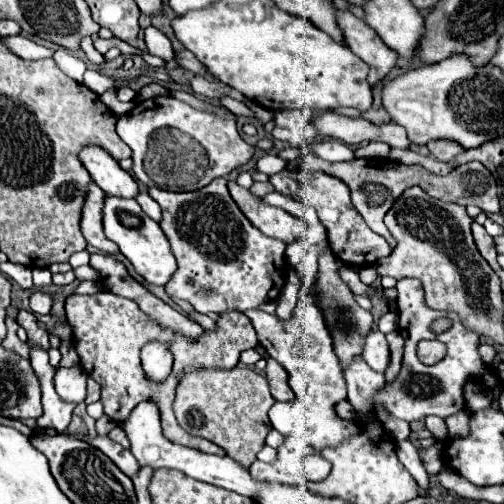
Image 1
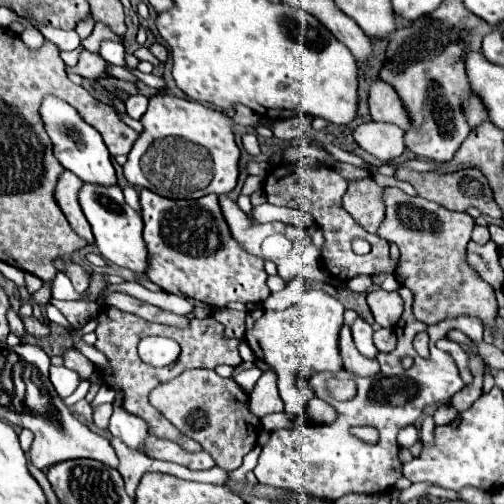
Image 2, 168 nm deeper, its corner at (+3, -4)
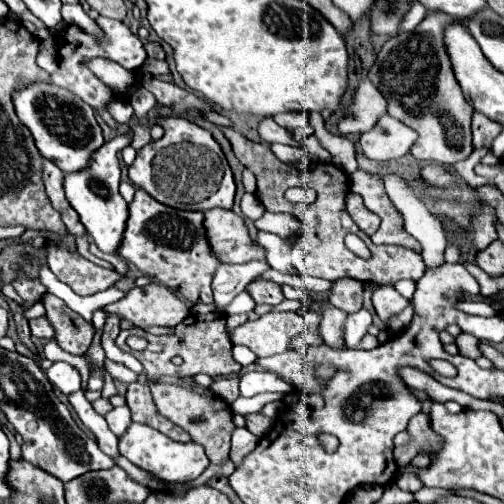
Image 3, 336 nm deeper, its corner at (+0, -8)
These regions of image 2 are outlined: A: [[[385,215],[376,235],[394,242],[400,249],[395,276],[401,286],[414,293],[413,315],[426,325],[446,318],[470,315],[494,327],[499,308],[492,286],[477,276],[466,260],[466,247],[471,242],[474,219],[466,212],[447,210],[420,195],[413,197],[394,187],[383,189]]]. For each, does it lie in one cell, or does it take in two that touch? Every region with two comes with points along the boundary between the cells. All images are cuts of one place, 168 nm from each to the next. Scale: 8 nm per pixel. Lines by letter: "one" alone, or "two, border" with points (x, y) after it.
A: one

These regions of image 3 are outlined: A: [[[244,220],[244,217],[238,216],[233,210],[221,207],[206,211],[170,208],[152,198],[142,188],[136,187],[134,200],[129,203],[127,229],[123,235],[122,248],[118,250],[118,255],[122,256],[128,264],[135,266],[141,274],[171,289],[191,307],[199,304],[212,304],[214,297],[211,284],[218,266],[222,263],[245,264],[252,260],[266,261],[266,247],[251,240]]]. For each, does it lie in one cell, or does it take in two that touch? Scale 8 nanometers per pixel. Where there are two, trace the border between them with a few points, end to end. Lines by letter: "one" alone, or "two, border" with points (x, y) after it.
A: two, border (204, 211), (206, 236), (213, 252), (222, 262)

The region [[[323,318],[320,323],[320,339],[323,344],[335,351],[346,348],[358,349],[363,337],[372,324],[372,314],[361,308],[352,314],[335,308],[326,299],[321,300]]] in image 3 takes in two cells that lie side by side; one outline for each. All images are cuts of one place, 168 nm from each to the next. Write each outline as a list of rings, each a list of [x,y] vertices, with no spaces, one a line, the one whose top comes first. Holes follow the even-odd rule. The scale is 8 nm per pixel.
[[[326,299],[321,300],[323,318],[320,323],[320,339],[323,344],[335,351],[346,349],[344,329],[347,315],[346,312],[331,305]]]
[[[361,308],[352,314],[348,314],[344,329],[346,348],[358,349],[363,337],[368,334],[372,324],[372,314],[366,308]]]

